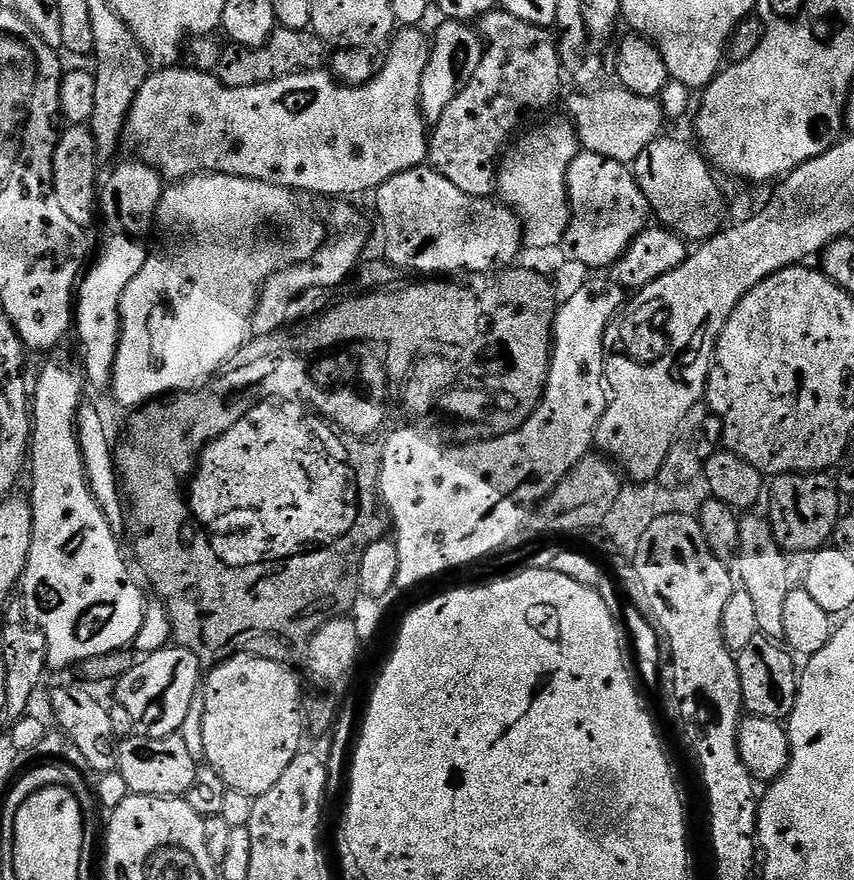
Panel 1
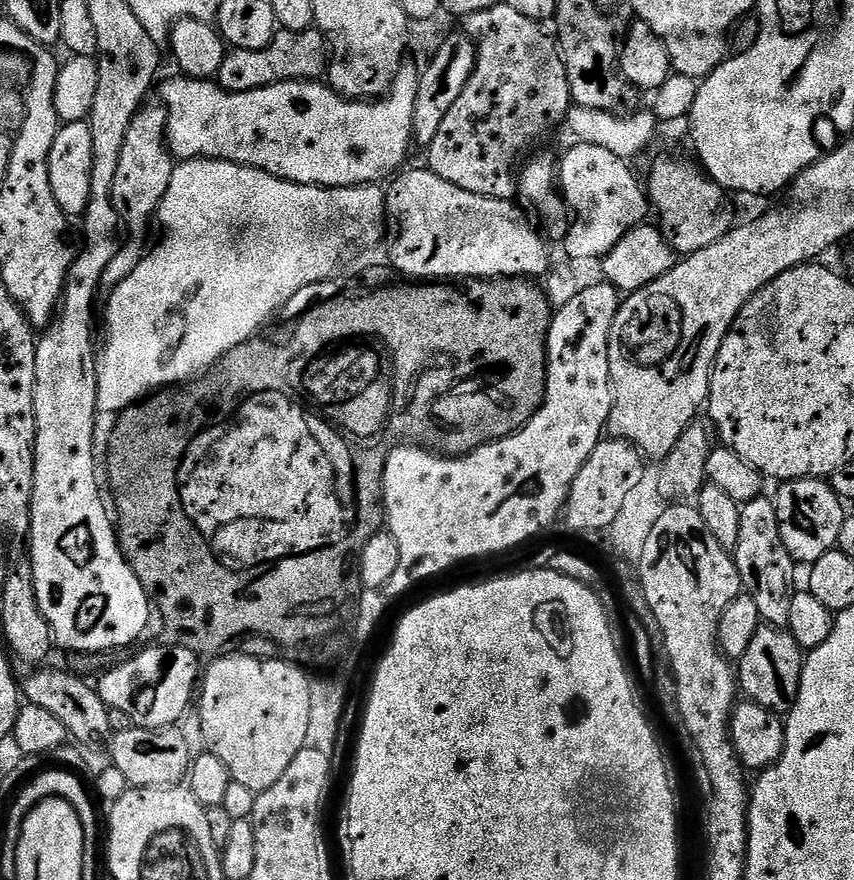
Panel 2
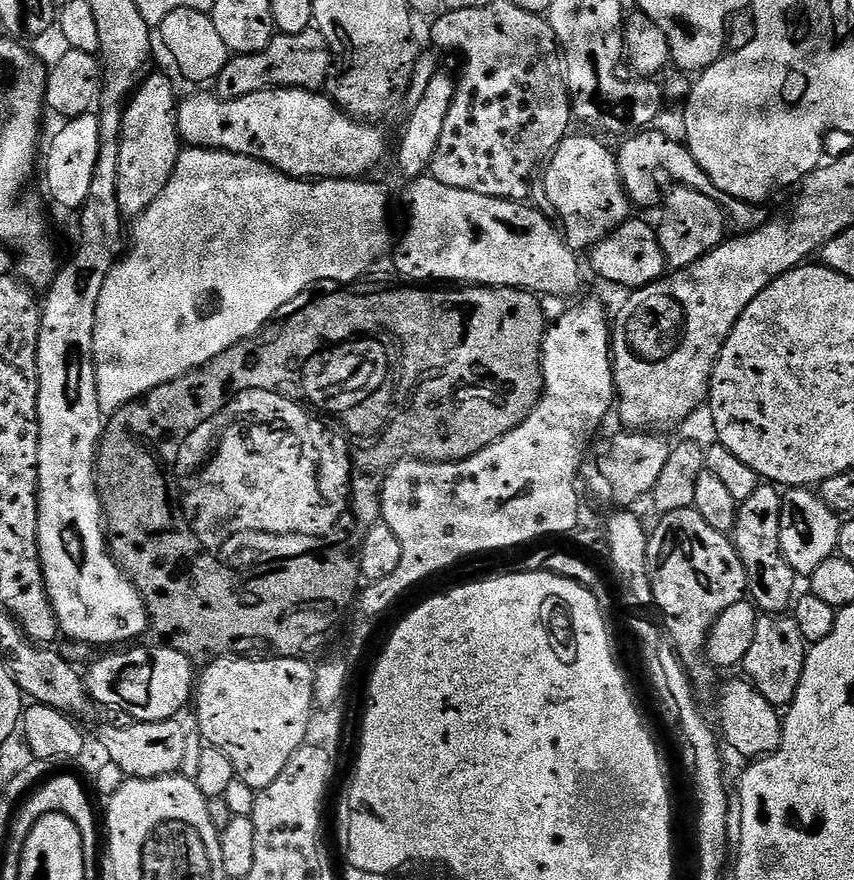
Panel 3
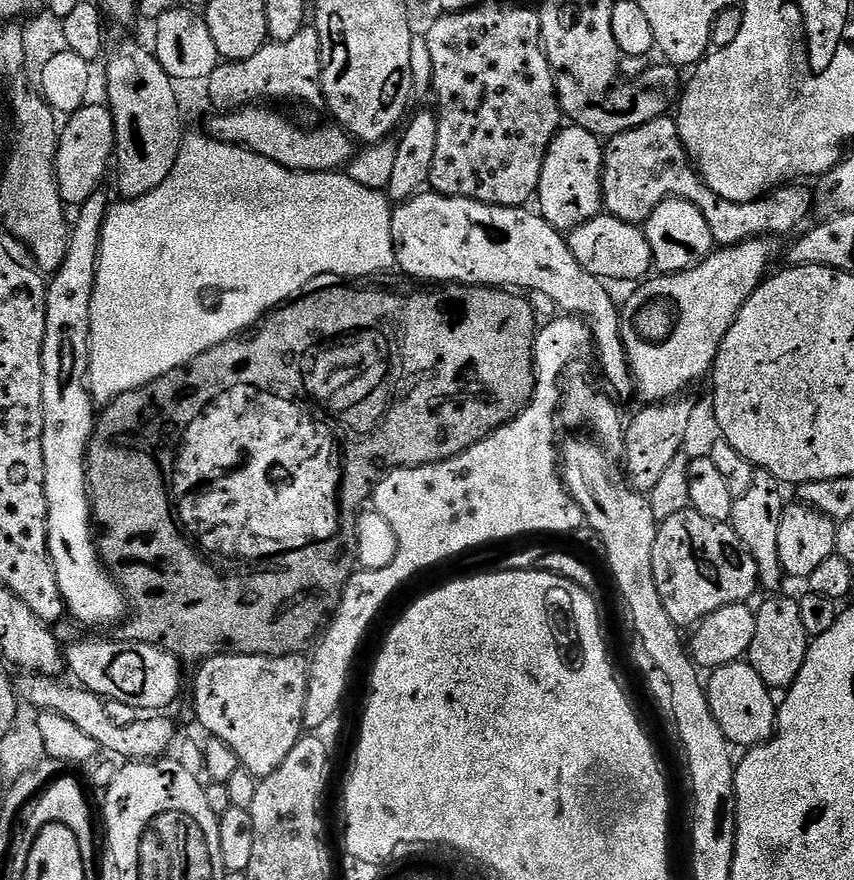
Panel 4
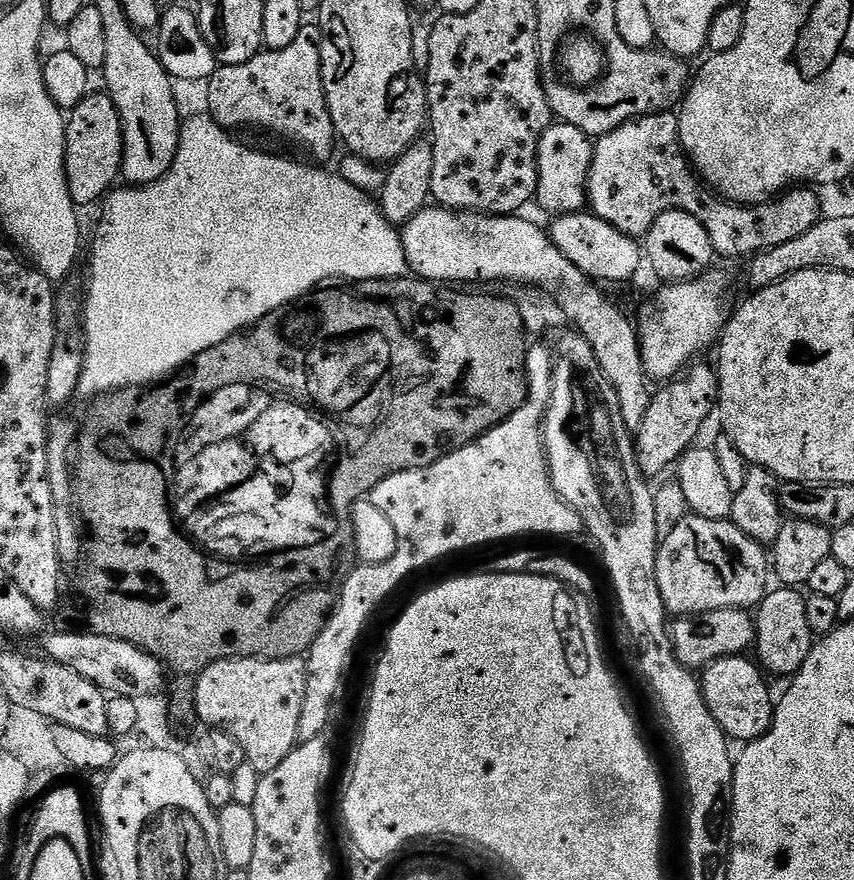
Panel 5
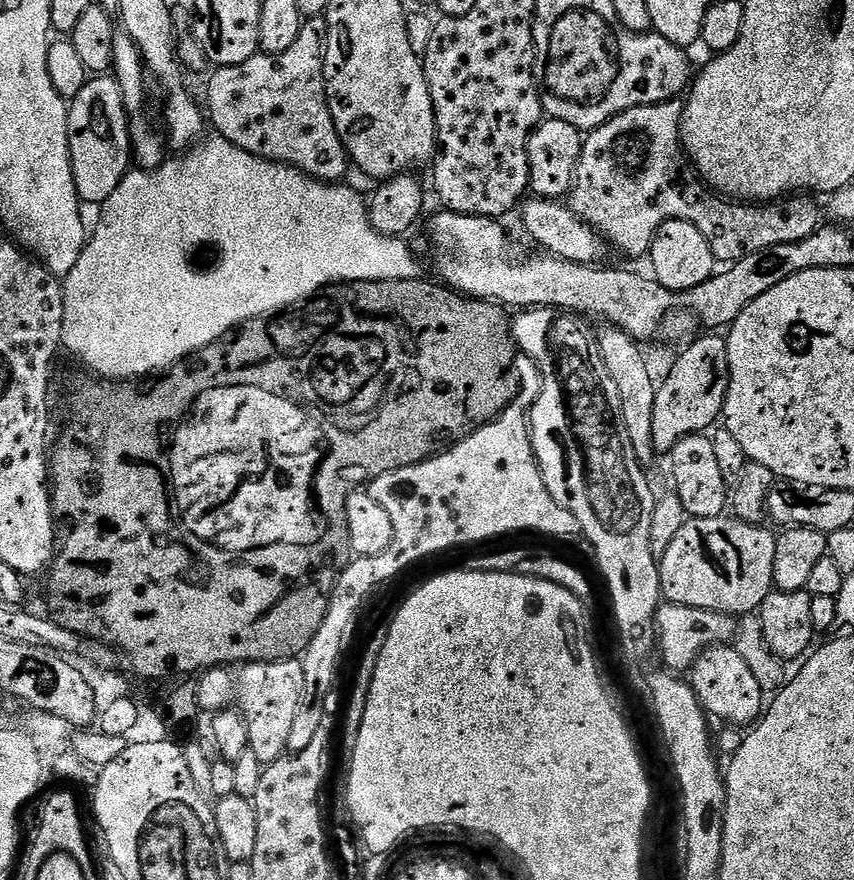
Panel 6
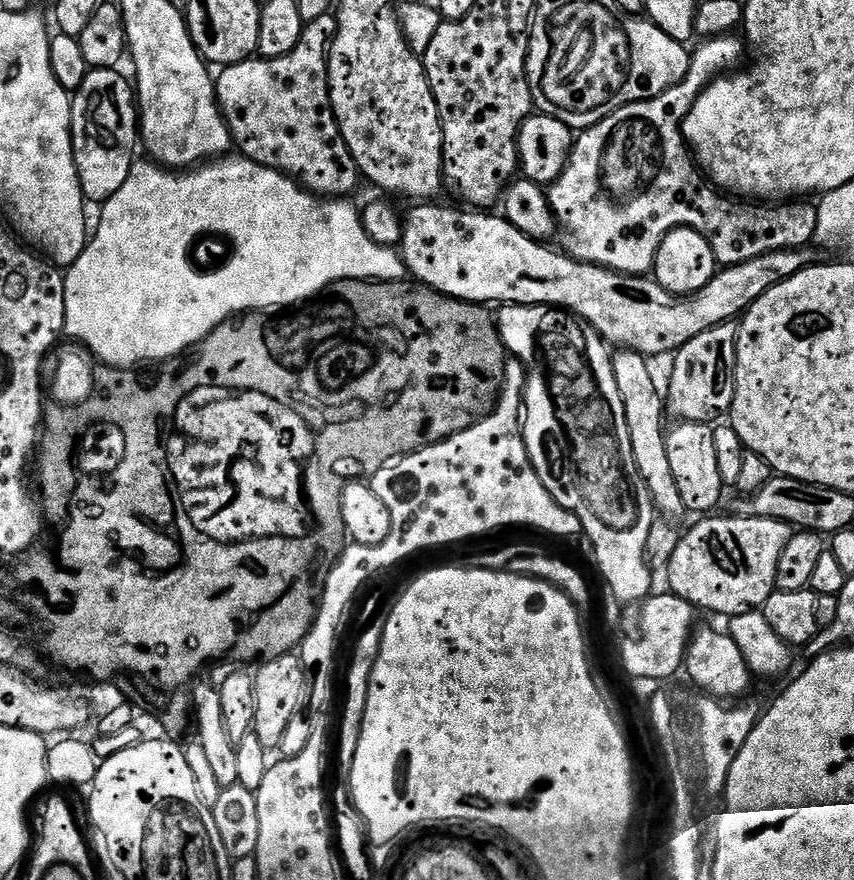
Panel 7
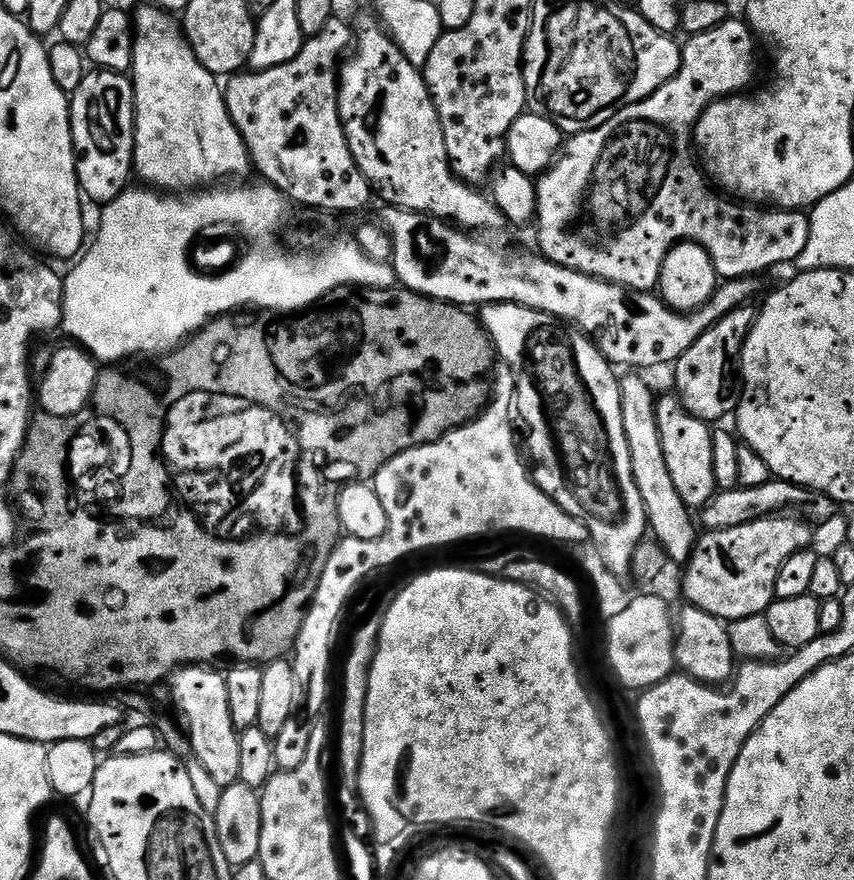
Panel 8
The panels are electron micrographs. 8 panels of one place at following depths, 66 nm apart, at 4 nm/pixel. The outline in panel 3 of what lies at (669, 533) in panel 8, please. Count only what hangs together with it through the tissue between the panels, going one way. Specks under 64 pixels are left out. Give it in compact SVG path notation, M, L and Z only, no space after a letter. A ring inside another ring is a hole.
M425 174L411 181L404 192L404 208L408 211L408 225L400 236L400 245L396 248L396 268L412 282L463 282L468 286L487 286L489 288L524 288L527 292L548 293L552 296L571 298L580 288L580 264L576 261L577 253L568 247L568 241L558 231L557 225L547 220L536 208L515 200L486 198L486 194L470 194L470 190L454 190L454 186L442 186L431 174Z

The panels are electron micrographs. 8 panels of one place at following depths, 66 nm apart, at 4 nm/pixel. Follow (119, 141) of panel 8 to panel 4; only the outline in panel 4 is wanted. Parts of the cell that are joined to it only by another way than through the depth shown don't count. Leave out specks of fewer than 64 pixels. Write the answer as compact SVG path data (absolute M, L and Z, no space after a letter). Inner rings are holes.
M88 102L77 112L69 115L63 121L62 127L58 132L56 142L56 181L60 196L65 205L79 206L86 202L95 192L101 191L104 175L109 175L110 169L114 164L114 153L116 150L116 131L114 130L114 118L112 117L111 108L103 103L93 104Z

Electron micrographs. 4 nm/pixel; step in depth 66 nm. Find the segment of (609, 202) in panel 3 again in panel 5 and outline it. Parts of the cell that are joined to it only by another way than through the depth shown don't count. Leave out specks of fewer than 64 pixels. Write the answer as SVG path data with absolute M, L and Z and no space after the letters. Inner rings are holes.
M553 122L538 142L538 190L535 203L541 204L553 217L585 211L588 204L588 171L592 165L593 137L578 126Z

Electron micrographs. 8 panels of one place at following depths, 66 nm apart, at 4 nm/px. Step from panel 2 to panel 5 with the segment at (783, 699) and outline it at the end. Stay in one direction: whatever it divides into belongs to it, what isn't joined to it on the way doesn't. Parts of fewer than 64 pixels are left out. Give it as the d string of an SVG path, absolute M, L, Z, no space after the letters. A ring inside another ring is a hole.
M776 586L765 595L754 612L756 639L755 659L765 673L791 678L804 665L810 654L814 637L810 622L806 622L806 596L792 586Z

